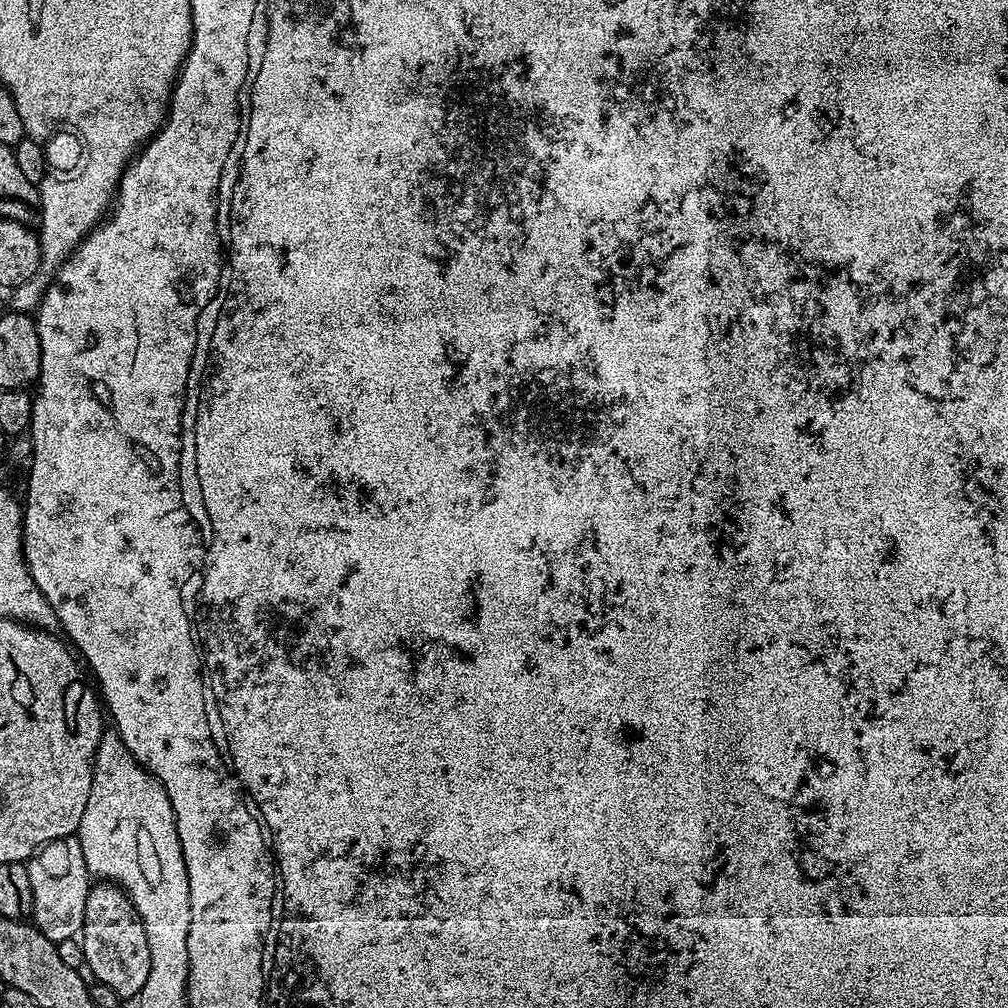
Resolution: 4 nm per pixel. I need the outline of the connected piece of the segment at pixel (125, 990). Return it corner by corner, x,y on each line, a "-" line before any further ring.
96,882
89,887
82,943
84,963
90,966
99,983
110,986
122,998
139,997
150,975
150,946
142,918
123,888
111,882

